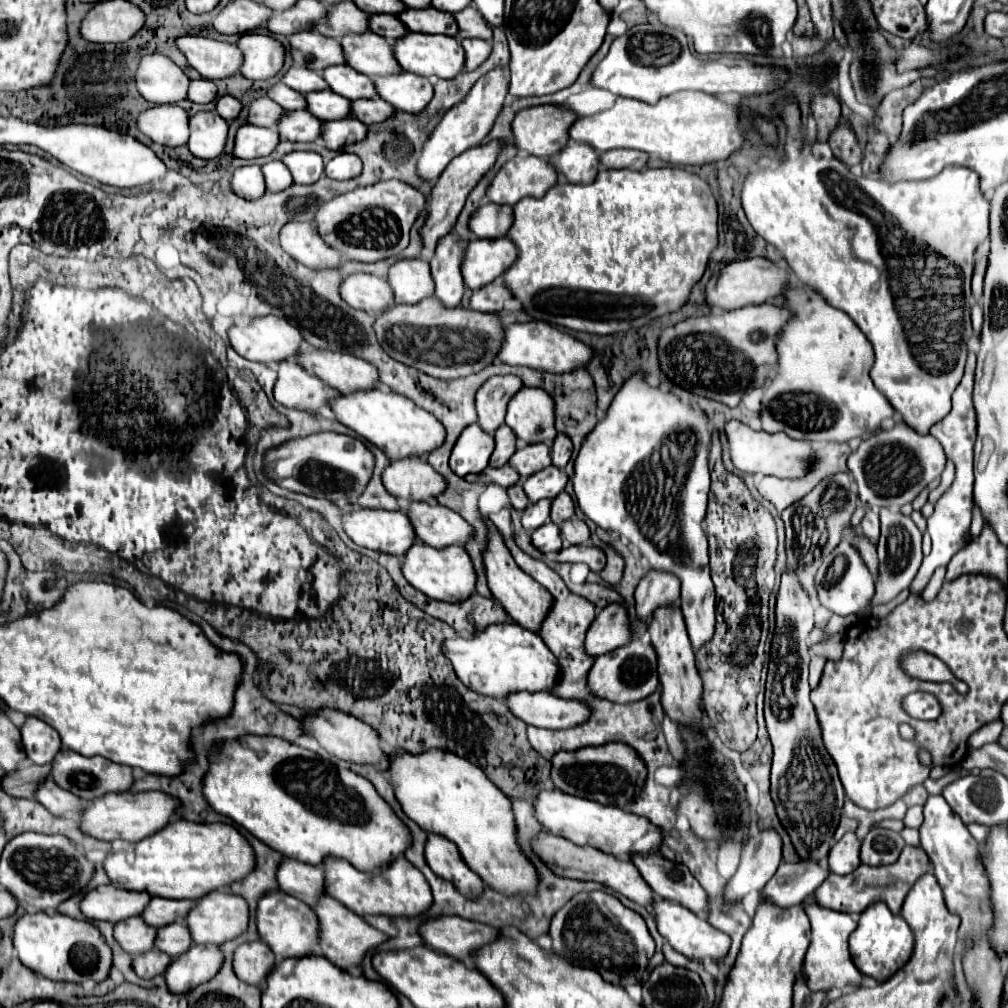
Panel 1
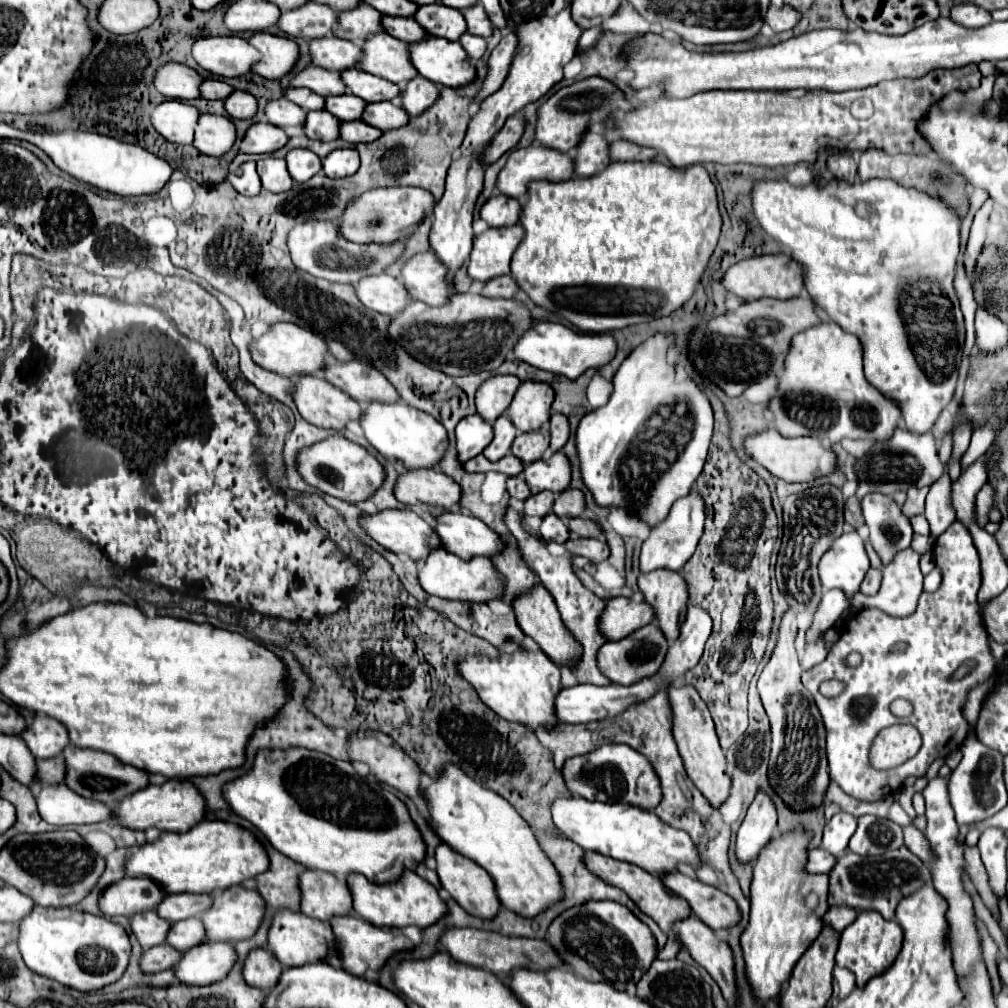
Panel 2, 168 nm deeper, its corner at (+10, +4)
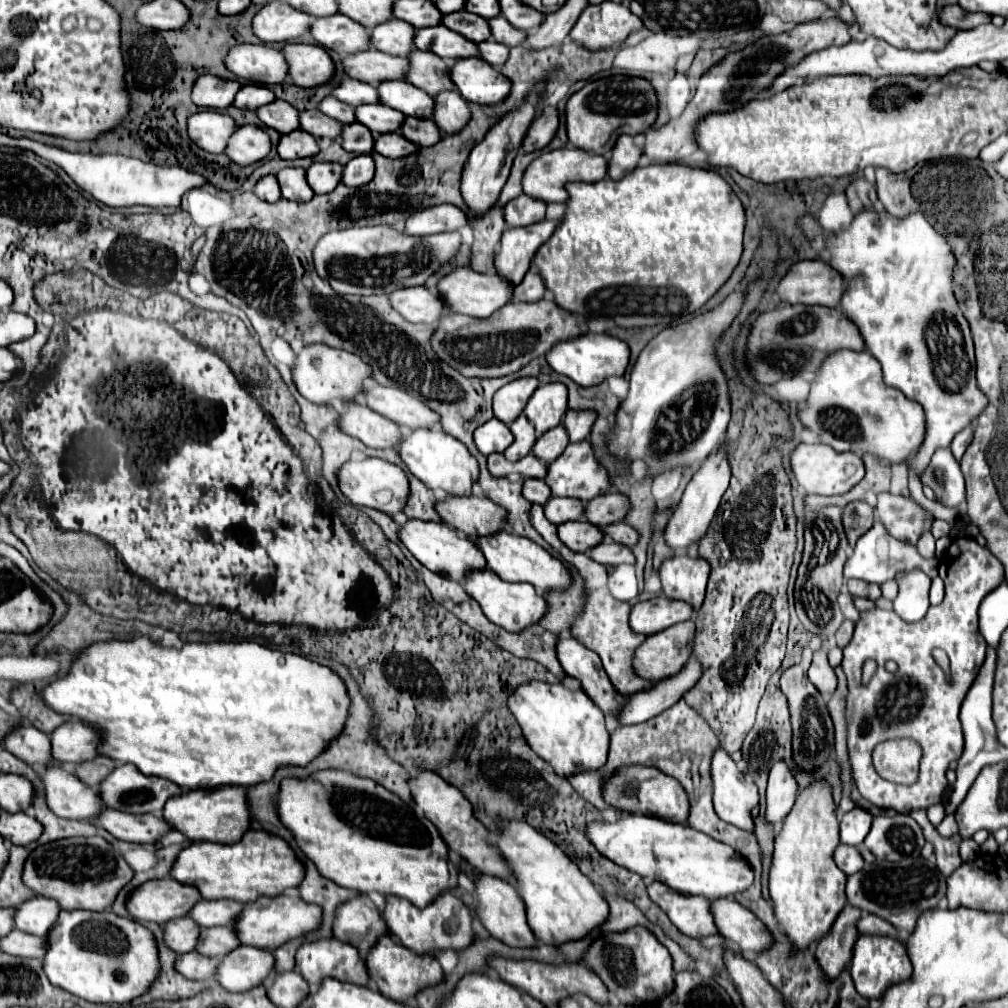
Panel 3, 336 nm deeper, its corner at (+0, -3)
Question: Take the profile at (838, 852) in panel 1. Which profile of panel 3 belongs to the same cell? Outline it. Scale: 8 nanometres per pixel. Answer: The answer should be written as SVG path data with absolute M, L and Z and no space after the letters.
M854 807L850 813L842 815L840 821L840 843L858 847L866 839L872 825L872 815L860 807Z

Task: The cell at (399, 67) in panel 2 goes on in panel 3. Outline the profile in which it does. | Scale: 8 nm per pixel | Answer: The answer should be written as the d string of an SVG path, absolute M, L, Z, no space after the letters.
M414 49L408 55L408 69L404 81L426 91L428 95L438 95L444 89L456 89L448 77L448 67L444 59L430 51Z

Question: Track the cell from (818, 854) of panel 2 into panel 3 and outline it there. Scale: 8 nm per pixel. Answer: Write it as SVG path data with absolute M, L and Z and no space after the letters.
M838 845L834 851L834 863L838 865L840 871L846 875L852 875L864 867L864 859L856 847L850 845Z

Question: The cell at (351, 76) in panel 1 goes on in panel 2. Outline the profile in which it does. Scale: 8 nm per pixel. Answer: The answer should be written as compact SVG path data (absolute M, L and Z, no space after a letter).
M350 68L346 72L342 72L342 80L346 82L348 90L360 98L364 98L366 102L382 102L382 100L390 100L390 102L398 102L400 98L400 88L380 76Z

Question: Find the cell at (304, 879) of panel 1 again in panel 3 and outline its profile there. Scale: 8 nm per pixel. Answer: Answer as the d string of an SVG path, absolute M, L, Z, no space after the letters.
M358 893L336 907L332 925L334 937L352 943L362 957L384 931L388 931L388 927L368 895Z

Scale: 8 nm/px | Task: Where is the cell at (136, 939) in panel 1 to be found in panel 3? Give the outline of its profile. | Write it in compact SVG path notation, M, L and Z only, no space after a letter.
M180 917L168 921L164 927L164 943L176 953L188 953L194 949L200 927L190 917Z

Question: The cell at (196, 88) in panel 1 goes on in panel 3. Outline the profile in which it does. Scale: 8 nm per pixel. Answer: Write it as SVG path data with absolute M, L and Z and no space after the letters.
M244 85L236 97L234 97L234 107L240 107L240 109L258 109L266 103L272 103L274 101L274 93L262 85Z

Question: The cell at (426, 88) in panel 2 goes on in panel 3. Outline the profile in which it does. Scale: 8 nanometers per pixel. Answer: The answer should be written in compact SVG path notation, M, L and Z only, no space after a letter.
M442 91L434 97L434 123L444 133L456 133L470 119L468 103L458 95L458 91Z

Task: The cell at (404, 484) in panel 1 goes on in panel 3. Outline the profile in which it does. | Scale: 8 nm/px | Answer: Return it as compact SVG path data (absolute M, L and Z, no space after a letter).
M448 495L444 501L436 501L434 509L442 521L468 537L496 533L502 529L502 523L506 519L502 507L494 505L488 497L476 495Z

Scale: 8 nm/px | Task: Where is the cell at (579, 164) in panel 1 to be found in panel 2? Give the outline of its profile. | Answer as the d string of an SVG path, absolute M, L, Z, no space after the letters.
M588 132L584 136L584 142L580 142L576 148L576 158L574 158L576 174L578 176L600 174L610 164L608 146L610 146L610 142L606 140L604 134Z

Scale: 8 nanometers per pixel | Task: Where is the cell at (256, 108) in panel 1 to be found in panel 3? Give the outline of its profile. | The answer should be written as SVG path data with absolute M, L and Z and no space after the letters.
M312 109L312 111L300 113L300 129L314 135L314 137L336 139L342 131L342 125L336 123L336 119L330 119L326 115L322 115L318 109Z

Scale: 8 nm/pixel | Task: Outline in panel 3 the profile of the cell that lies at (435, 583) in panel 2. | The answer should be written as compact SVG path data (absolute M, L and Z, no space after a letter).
M470 569L464 577L464 591L482 607L484 615L496 623L498 627L504 627L508 631L522 631L524 627L536 623L546 613L546 601L542 595L536 593L530 583L506 583L498 579L488 569Z

